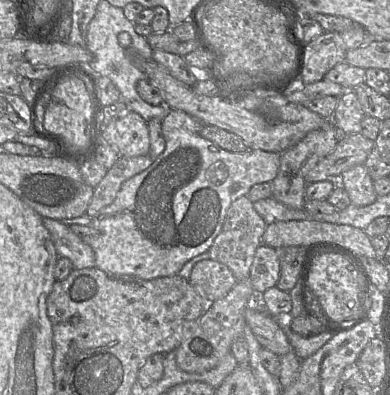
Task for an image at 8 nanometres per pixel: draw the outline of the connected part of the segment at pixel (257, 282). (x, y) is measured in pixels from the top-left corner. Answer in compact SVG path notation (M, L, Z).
M260 245L255 253L250 270L250 281L255 291L264 293L276 287L280 278L280 260L277 249Z

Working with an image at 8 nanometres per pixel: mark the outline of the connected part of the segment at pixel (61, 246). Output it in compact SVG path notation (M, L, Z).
M43 218L59 257L68 258L74 269L96 267L93 248L60 220Z

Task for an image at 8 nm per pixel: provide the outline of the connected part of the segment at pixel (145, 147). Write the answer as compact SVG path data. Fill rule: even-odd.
M128 111L101 127L101 137L115 147L121 156L136 157L150 152L147 121L134 111Z

